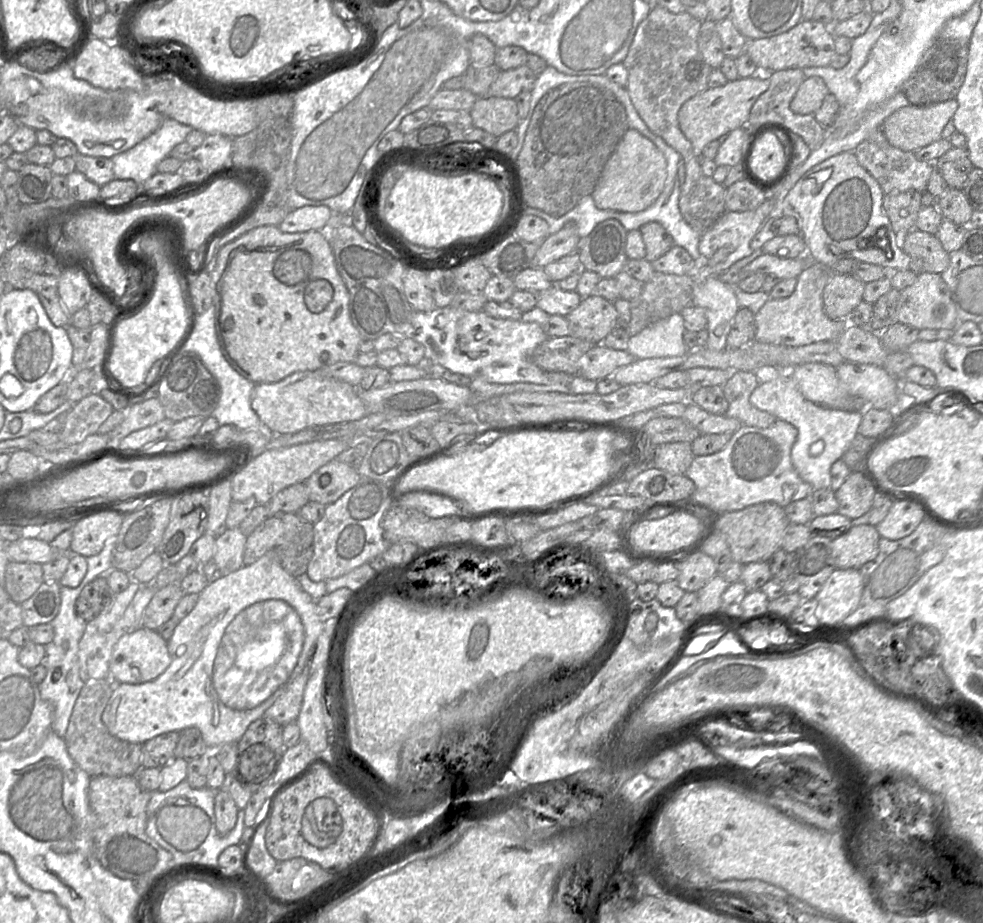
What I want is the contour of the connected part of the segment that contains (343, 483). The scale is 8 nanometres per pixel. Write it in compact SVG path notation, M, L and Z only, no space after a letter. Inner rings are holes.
M333 459L315 471L304 485L310 501L328 505L356 486L360 479L356 469Z

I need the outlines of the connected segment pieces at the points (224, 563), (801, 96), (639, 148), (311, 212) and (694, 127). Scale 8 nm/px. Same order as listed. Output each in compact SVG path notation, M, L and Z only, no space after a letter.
M239 528L226 529L216 537L212 561L223 575L235 572L243 566L247 536Z
M806 77L795 93L790 108L798 114L814 114L828 93L829 89L821 77Z
M628 129L611 154L592 193L598 209L640 212L650 207L664 189L667 162L663 153L635 129Z
M304 206L290 212L278 227L285 233L325 230L332 215L327 206Z
M758 73L728 81L725 85L707 88L687 100L678 112L678 123L690 141L695 155L701 157L703 148L723 134L747 125L749 113L756 99L769 87L769 74Z

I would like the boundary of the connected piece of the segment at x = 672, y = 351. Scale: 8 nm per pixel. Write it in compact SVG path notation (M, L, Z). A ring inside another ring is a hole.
M680 313L662 319L630 337L627 352L635 360L670 358L686 354L684 320Z

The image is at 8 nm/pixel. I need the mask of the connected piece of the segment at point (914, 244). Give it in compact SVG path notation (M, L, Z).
M913 229L903 236L903 251L910 257L914 273L943 273L949 266L950 255L939 239L930 233Z

